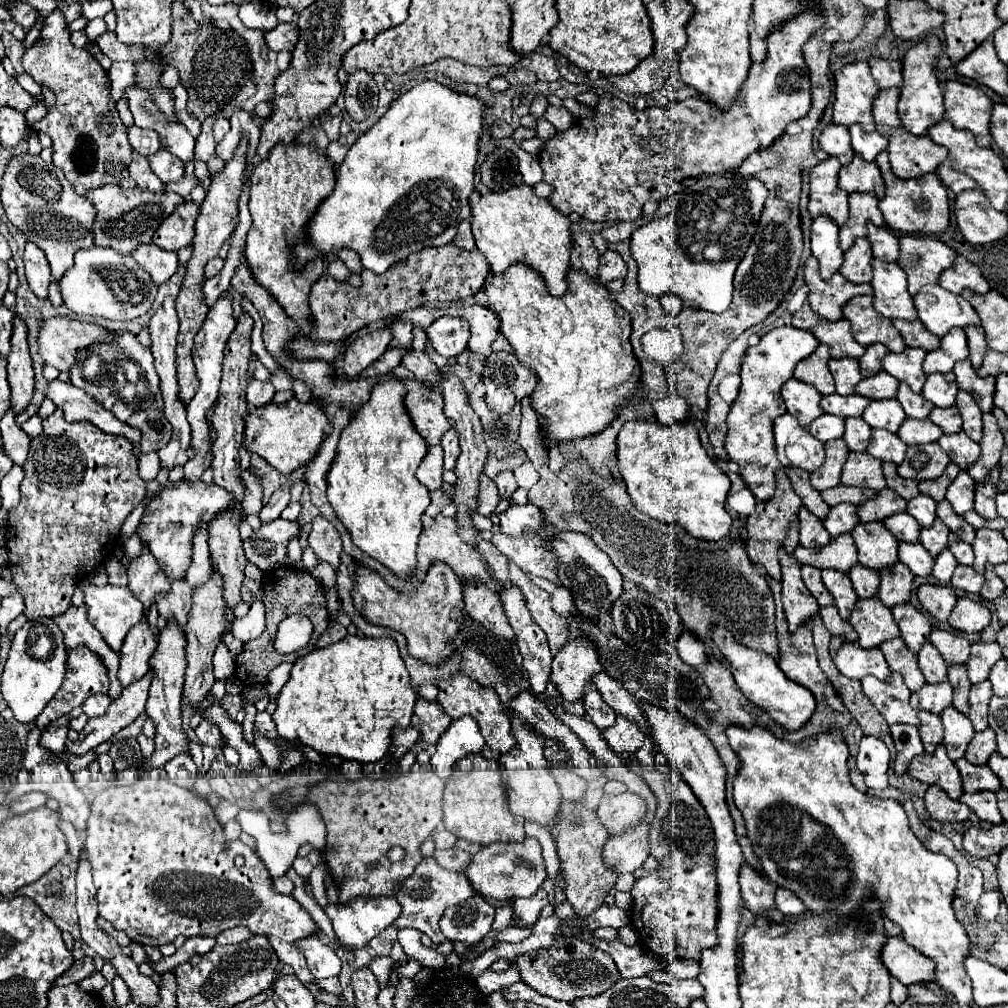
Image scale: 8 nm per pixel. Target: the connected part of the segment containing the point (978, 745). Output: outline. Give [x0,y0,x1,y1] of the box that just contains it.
[965,729,997,765]

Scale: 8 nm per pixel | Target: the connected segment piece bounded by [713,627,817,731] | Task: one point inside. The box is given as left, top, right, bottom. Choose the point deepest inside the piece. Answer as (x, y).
(758, 676)

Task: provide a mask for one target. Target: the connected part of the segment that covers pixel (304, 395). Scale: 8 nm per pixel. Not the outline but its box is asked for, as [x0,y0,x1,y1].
[293,379,311,403]

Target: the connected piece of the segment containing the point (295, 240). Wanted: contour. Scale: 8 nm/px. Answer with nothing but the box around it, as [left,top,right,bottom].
[245,145,335,319]

